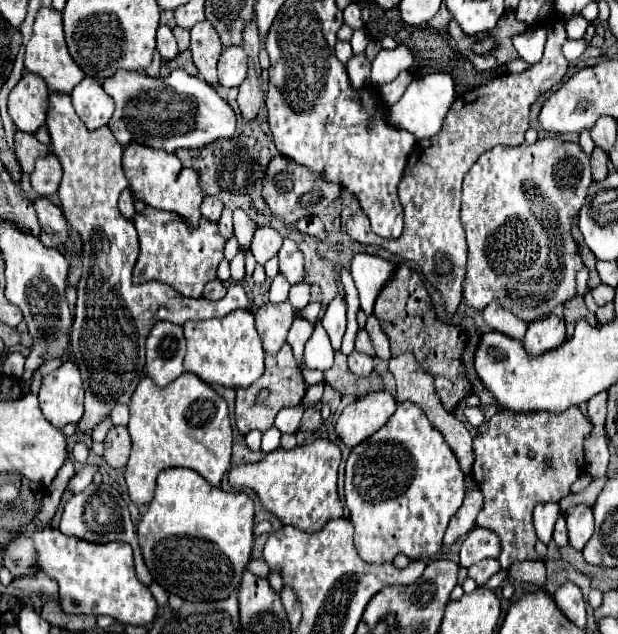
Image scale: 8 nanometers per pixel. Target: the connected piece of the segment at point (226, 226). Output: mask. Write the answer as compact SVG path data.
M225 209L223 215L221 215L221 219L219 219L219 233L225 239L229 239L233 235L233 221L231 221L231 211L229 209Z

